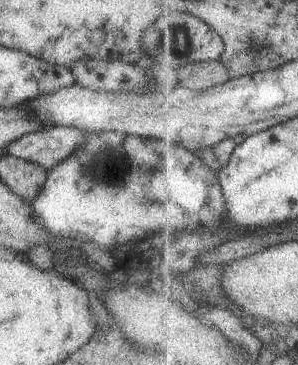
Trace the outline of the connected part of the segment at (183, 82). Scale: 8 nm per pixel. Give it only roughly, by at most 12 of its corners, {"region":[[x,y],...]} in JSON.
{"region":[[221,60],[188,62],[180,86],[210,91],[232,79]]}

